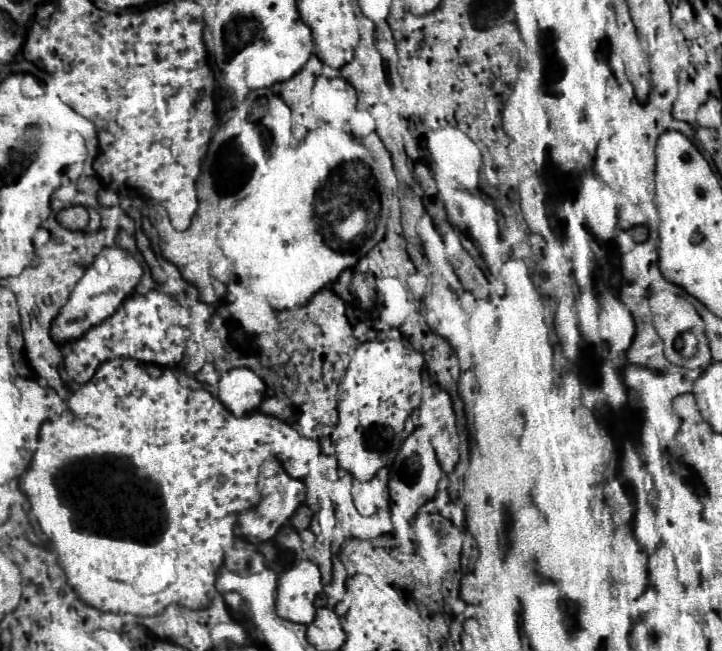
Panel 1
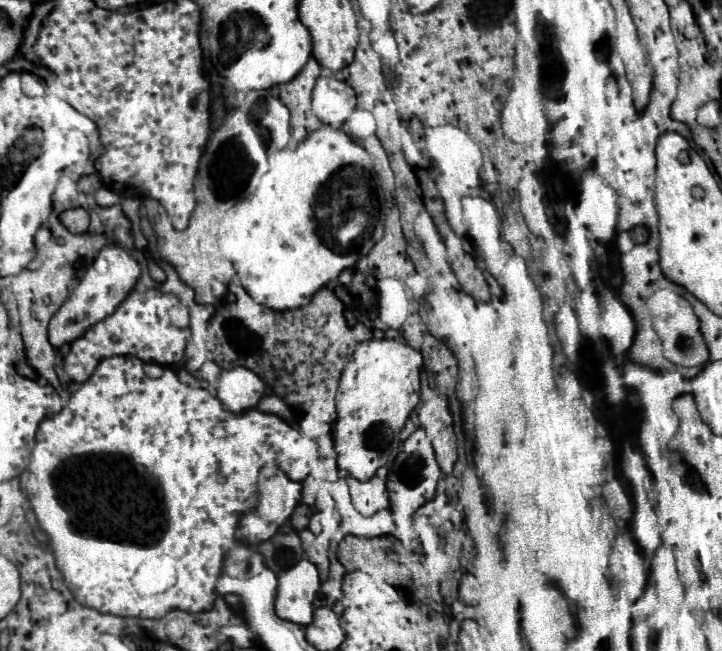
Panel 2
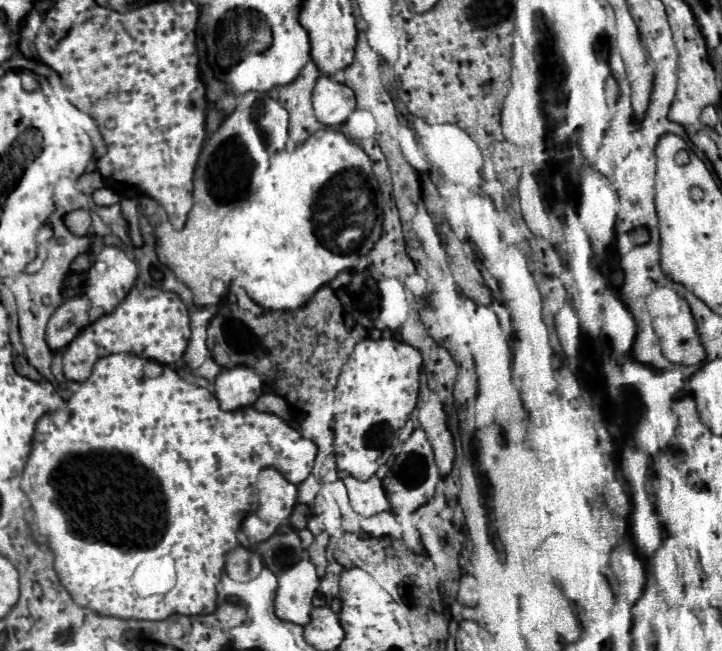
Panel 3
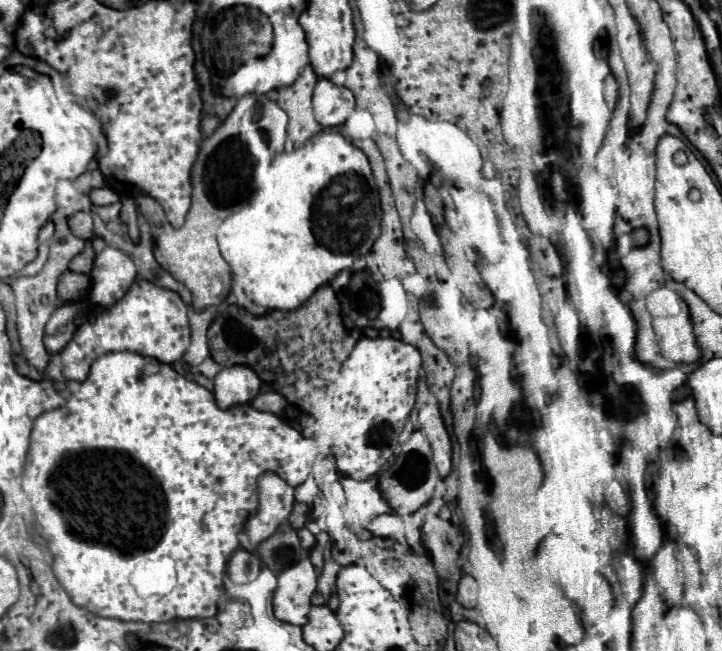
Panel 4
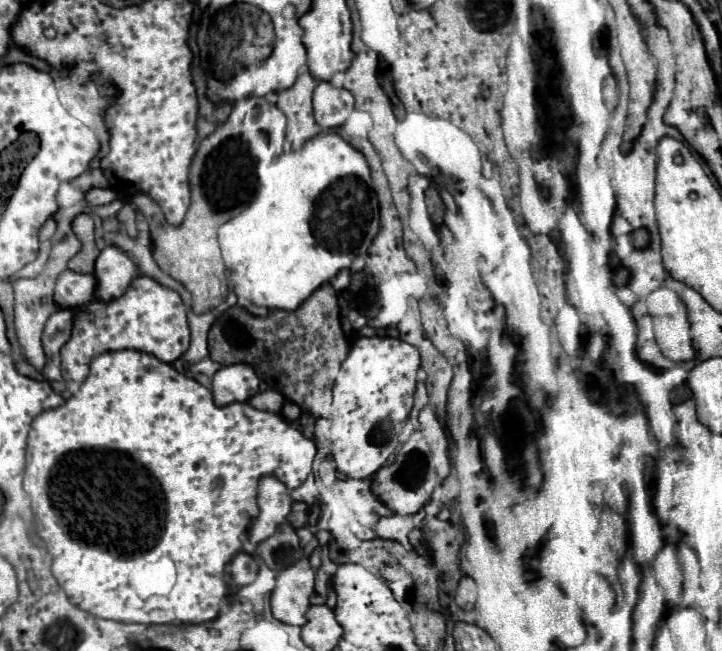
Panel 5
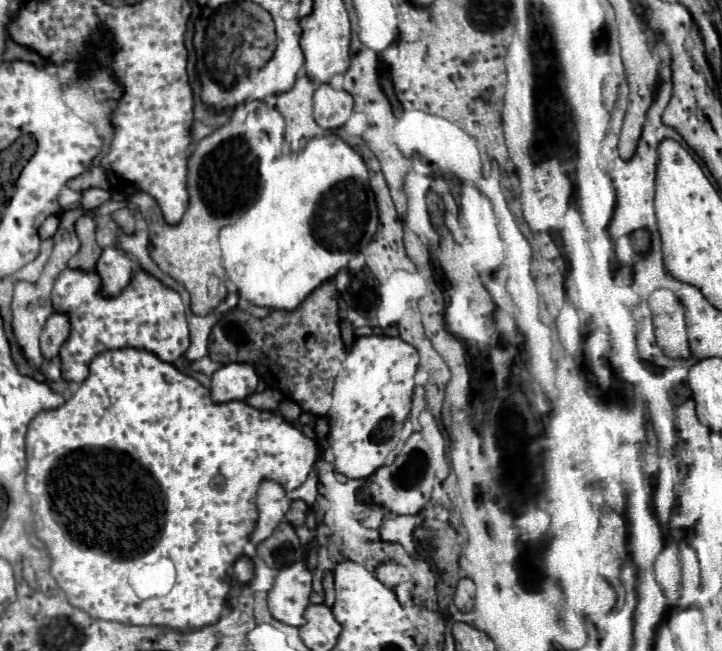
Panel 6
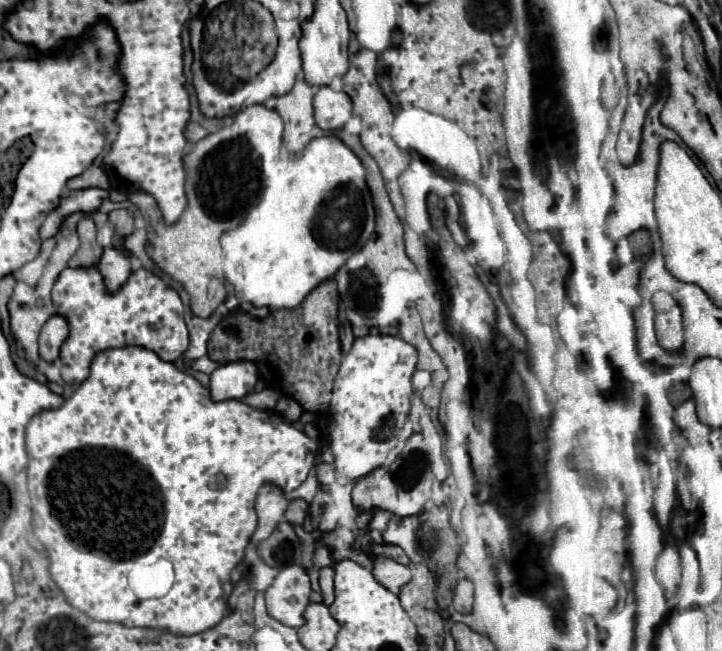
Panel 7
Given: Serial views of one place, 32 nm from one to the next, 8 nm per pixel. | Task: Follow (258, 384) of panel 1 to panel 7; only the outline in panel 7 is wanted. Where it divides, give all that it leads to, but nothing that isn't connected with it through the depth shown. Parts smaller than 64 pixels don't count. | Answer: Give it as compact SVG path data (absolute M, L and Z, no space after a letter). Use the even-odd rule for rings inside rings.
M230 362L210 374L212 400L242 400L256 386L256 366L252 362Z

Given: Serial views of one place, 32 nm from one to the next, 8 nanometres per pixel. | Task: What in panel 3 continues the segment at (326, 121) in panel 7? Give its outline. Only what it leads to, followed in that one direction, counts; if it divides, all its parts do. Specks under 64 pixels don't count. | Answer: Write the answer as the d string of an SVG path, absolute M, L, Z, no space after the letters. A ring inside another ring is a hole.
M328 76L318 78L314 94L312 94L312 102L314 102L314 108L318 110L324 108L328 112L340 110L340 108L346 108L348 112L352 112L356 106L354 92L346 84L340 84Z

